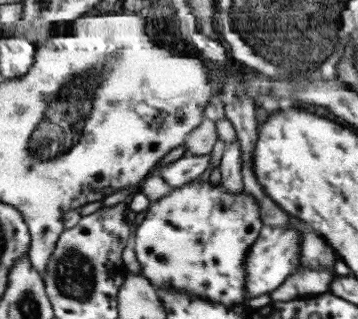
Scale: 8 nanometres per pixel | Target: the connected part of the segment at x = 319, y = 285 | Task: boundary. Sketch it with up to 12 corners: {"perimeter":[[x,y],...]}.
{"perimeter":[[304,267],[271,293],[292,301],[330,292],[334,271]]}

